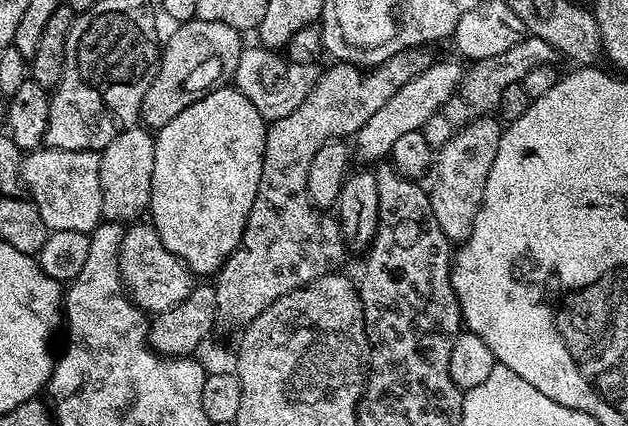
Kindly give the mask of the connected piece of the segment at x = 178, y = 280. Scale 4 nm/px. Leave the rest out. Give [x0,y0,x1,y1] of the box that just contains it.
[119,221,195,313]

